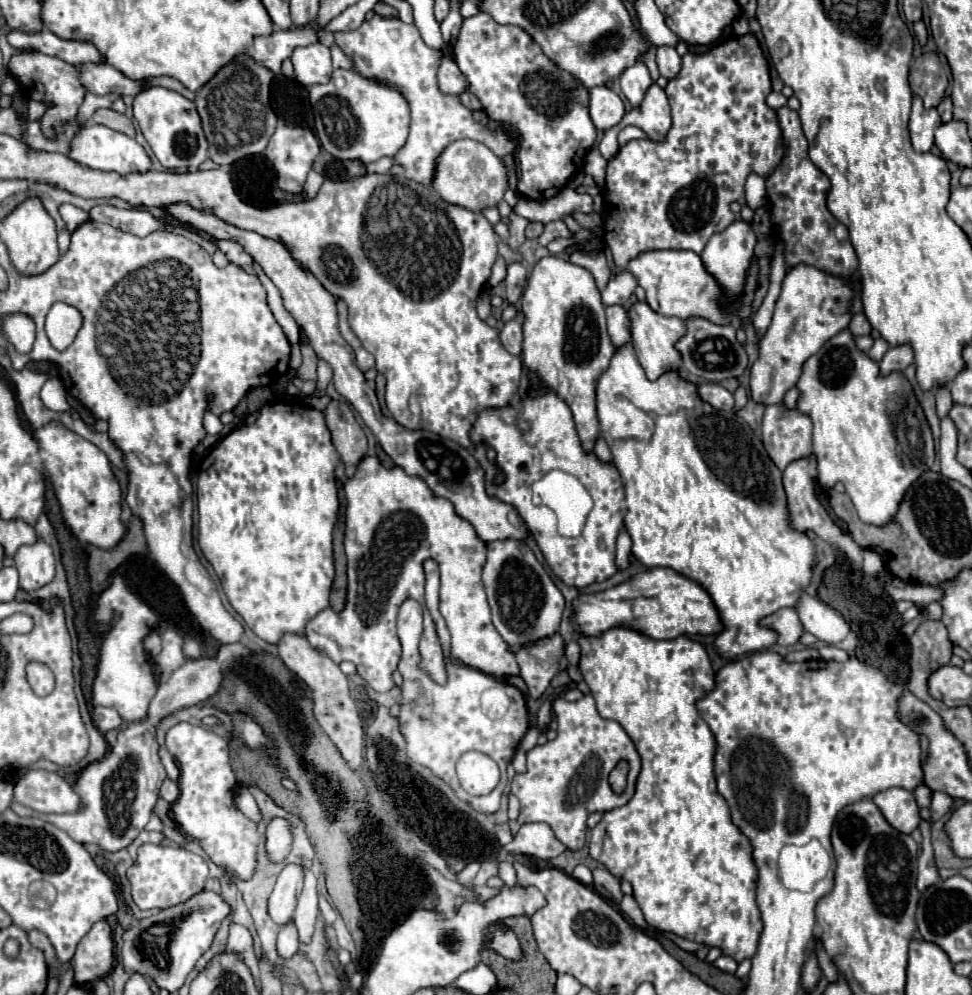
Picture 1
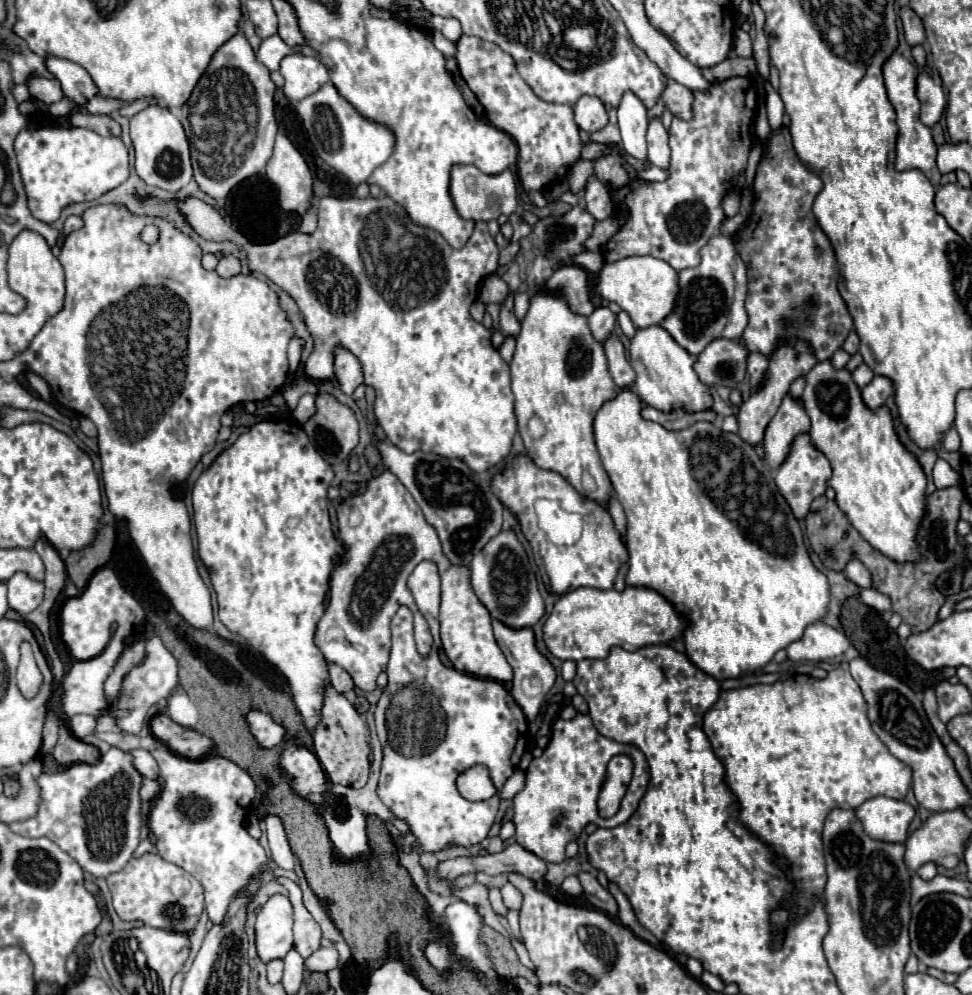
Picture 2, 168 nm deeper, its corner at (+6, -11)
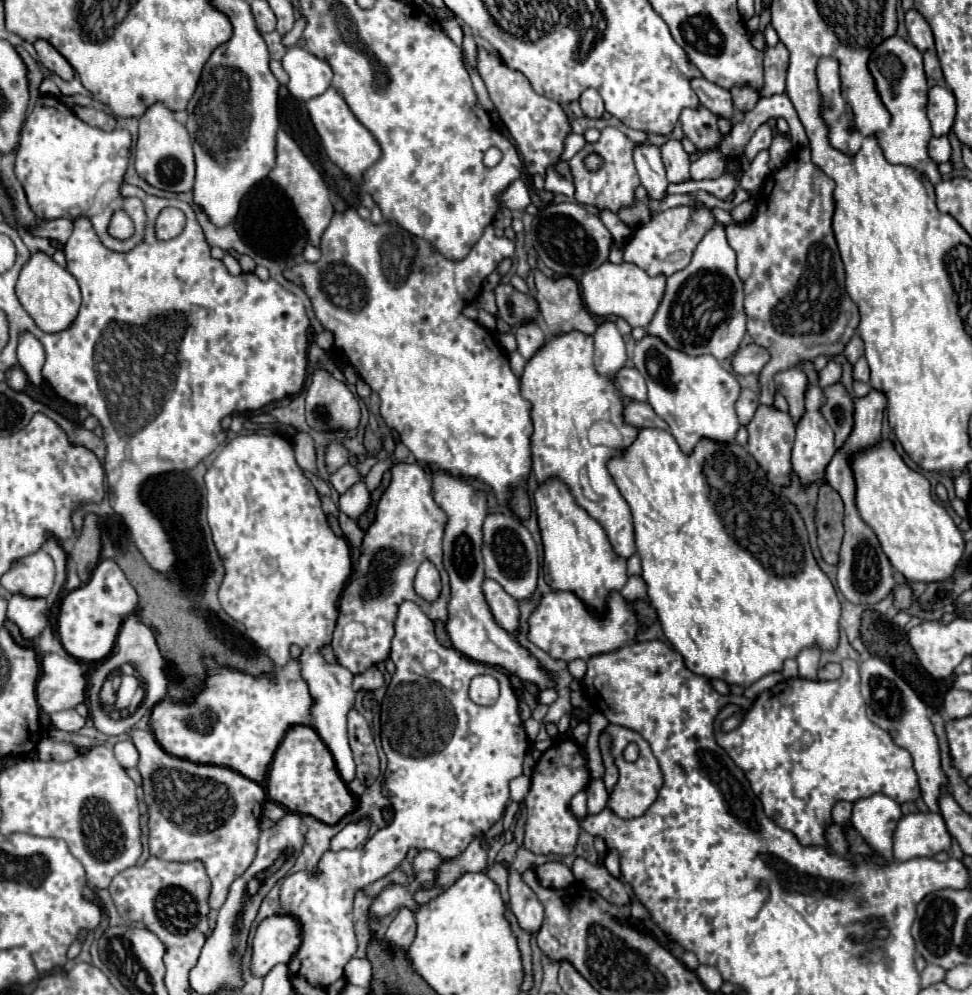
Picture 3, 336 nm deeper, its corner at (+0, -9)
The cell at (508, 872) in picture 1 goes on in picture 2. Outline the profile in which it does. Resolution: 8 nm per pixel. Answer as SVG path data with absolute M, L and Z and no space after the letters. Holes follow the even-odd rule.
M505 884L501 888L501 894L503 894L503 902L507 908L513 908L513 910L519 910L521 908L521 896L519 896L519 890L513 886L513 884Z

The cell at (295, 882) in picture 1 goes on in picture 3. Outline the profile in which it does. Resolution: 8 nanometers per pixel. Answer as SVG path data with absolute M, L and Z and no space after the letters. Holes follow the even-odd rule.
M269 916L257 926L251 946L251 974L263 978L273 966L289 964L301 946L301 926L289 916Z

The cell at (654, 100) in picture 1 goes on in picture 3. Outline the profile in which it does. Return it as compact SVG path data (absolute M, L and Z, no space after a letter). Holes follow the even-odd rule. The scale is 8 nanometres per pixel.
M669 140L661 146L661 156L663 156L663 164L667 168L667 180L671 184L681 184L681 182L689 182L691 174L689 174L689 154L683 150L681 142L677 140Z

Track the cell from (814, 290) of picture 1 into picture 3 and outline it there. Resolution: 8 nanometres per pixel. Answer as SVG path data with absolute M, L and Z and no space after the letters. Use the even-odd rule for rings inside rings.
M761 404L757 408L757 414L755 414L753 422L749 422L747 430L749 430L747 452L759 462L759 466L763 468L767 480L771 484L779 486L779 488L789 486L791 484L791 474L793 474L793 468L791 468L791 448L793 448L793 440L795 440L795 422L791 420L791 416Z

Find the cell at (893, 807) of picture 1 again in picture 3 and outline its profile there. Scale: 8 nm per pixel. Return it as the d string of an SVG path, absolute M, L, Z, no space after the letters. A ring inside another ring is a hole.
M873 794L869 798L861 798L853 804L853 812L849 818L849 826L857 830L865 844L875 852L883 854L885 860L893 860L893 830L901 820L899 804L885 796Z

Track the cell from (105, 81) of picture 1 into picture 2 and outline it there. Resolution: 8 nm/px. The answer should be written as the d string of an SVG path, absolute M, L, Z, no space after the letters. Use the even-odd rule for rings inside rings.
M47 58L47 68L49 72L55 74L55 78L61 82L63 94L73 100L75 104L87 104L93 96L99 94L97 84L93 82L93 78L87 74L85 68L81 68L79 64L73 64L69 60L63 58Z

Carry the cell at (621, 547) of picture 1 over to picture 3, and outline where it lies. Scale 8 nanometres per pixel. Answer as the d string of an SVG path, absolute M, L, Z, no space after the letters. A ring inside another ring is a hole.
M629 576L625 588L621 590L621 596L623 596L627 602L647 600L647 584L643 582L641 576Z

